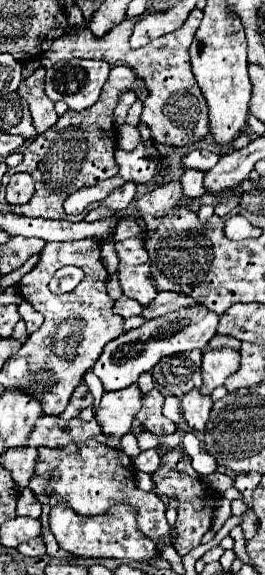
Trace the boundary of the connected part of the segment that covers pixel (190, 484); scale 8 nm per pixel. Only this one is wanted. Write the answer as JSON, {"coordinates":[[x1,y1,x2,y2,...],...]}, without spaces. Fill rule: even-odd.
{"coordinates":[[180,447,176,449,168,449,162,453,162,461,160,461,160,467,152,473,152,481,154,481,154,489,152,493,156,493,164,505,168,505,170,499,176,499,178,501,178,535,176,535,176,543,174,543,174,549,180,553,180,555,186,555,190,553,196,545,200,545,200,539,202,535,210,529,212,525,212,517,214,517,214,509,216,509,216,503,220,499,220,493,214,491,208,483,204,483,202,479,196,479,196,477,190,477,188,473,182,473,182,471,176,471,176,465,178,461,182,461,188,453]]}

